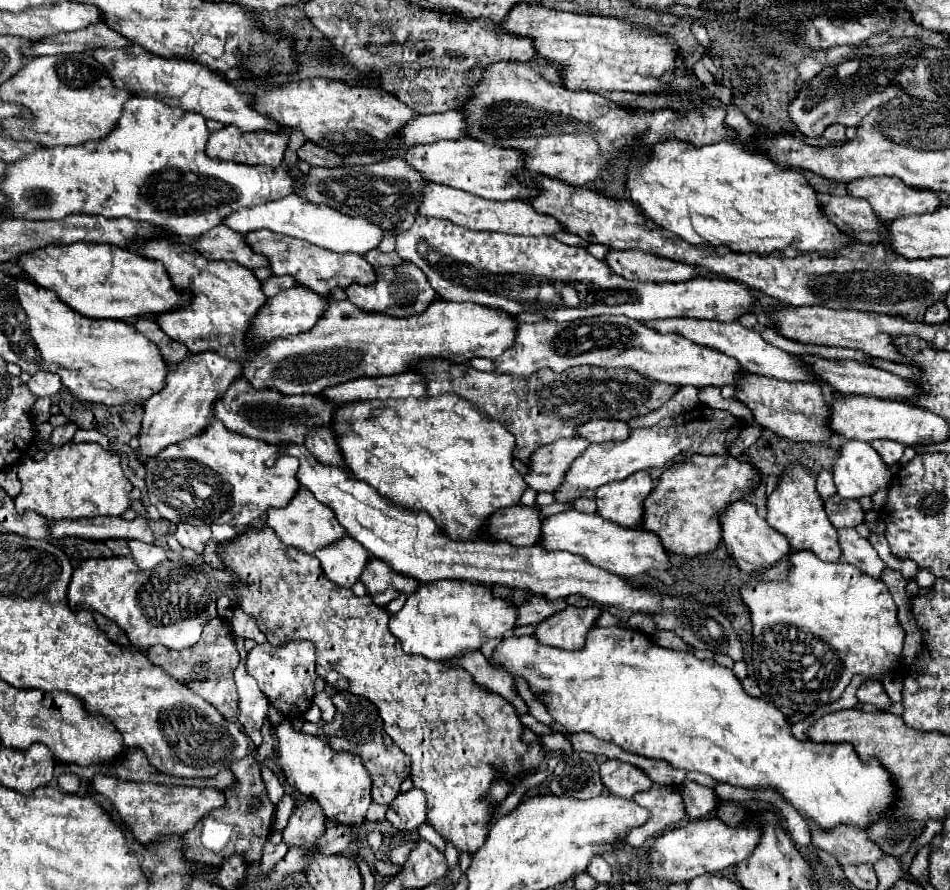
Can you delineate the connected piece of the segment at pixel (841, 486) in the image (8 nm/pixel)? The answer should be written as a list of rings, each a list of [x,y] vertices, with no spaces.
[[[846,441],[840,447],[840,457],[832,467],[832,475],[838,487],[838,495],[842,499],[860,499],[864,495],[874,495],[878,489],[886,489],[892,479],[886,463],[870,447],[870,443],[860,443],[860,441]]]

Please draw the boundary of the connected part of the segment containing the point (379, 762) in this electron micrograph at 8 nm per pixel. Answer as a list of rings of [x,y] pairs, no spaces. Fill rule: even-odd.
[[[338,693],[334,697],[334,705],[338,713],[334,715],[332,723],[324,725],[324,735],[328,737],[330,747],[334,751],[348,751],[352,755],[358,755],[370,773],[374,803],[390,805],[394,797],[400,793],[400,783],[410,777],[410,757],[404,751],[400,751],[400,747],[396,747],[390,741],[390,737],[386,737],[382,719],[378,717],[370,701]]]

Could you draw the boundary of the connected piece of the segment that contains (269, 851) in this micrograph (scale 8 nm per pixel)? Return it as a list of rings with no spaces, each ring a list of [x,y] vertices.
[[[267,840],[264,844],[260,867],[264,873],[273,868],[280,860],[284,858],[288,851],[285,843],[278,845],[272,844]]]

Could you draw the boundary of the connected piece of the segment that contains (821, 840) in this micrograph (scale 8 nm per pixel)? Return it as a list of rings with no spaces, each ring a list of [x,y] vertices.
[[[808,821],[812,843],[840,859],[840,865],[874,863],[884,857],[880,847],[870,843],[866,833],[858,827],[834,827],[832,831],[820,831],[812,821]]]

